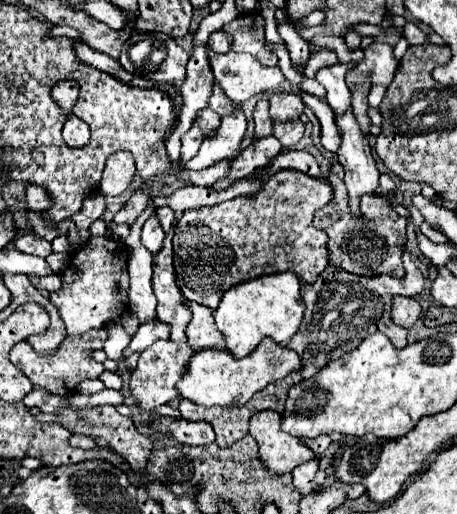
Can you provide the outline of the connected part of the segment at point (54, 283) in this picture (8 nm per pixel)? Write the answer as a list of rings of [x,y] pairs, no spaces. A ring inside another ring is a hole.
[[[51,274],[51,276],[31,276],[29,280],[33,282],[35,288],[39,288],[43,292],[53,292],[53,290],[59,290],[61,288],[59,274]]]

